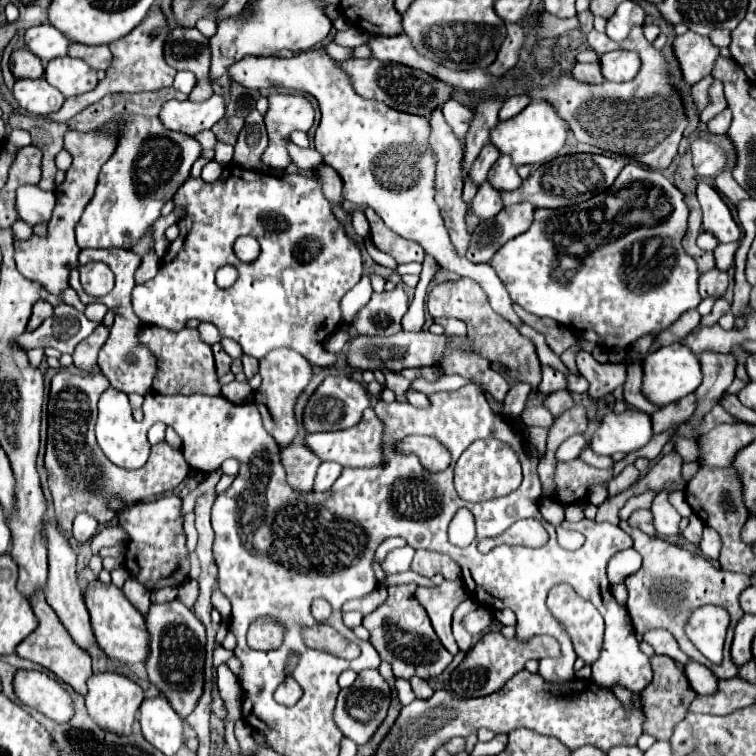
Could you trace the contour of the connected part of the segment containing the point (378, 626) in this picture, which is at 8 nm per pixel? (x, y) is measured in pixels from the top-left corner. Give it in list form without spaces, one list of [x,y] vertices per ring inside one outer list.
[[[400,584],[388,588],[388,600],[380,604],[372,614],[364,616],[362,626],[370,632],[370,642],[380,654],[384,662],[392,666],[396,678],[410,680],[412,676],[420,676],[424,680],[440,676],[448,664],[452,662],[452,654],[440,644],[428,614],[416,600],[416,584]]]

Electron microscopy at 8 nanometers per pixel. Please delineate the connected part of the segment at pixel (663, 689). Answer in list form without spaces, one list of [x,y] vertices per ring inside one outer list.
[[[654,654],[650,656],[650,664],[652,664],[652,672],[654,672],[654,678],[652,682],[638,694],[636,698],[636,704],[640,706],[642,714],[644,714],[644,732],[646,734],[652,734],[656,740],[668,740],[668,736],[672,736],[672,728],[676,722],[684,720],[692,700],[698,696],[686,674],[684,674],[684,668],[678,666],[676,660],[672,660],[670,656],[660,656],[660,654]]]

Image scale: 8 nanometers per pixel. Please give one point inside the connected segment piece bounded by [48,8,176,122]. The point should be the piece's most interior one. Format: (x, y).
(138, 65)

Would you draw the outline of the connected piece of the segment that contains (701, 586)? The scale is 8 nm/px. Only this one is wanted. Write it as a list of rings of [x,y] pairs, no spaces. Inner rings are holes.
[[[622,520],[622,528],[632,536],[634,540],[634,548],[640,552],[642,556],[642,568],[634,574],[630,574],[624,584],[628,588],[628,614],[632,618],[634,630],[644,634],[648,630],[654,628],[664,628],[668,632],[674,634],[674,638],[678,640],[678,644],[682,644],[684,654],[692,658],[692,644],[686,638],[684,626],[688,622],[688,616],[692,614],[692,610],[704,606],[704,604],[716,604],[728,610],[730,614],[730,628],[728,628],[728,636],[726,636],[726,646],[724,646],[724,658],[720,666],[714,666],[712,672],[718,678],[734,678],[738,674],[738,668],[732,664],[730,658],[730,640],[732,640],[732,630],[738,624],[738,620],[744,616],[740,604],[738,604],[738,596],[744,588],[748,588],[752,584],[750,576],[744,574],[736,574],[736,572],[726,572],[722,568],[716,568],[710,564],[710,560],[690,554],[688,550],[676,546],[676,544],[668,544],[666,540],[660,540],[656,536],[646,536],[644,532],[632,528],[626,520]],[[682,590],[680,600],[676,598],[676,592]],[[660,594],[668,596],[668,602],[664,602],[664,606],[660,604]]]

